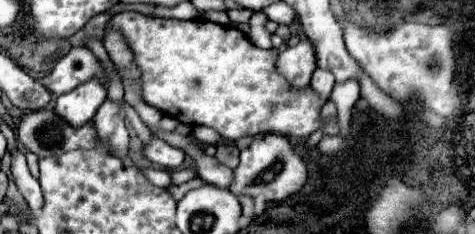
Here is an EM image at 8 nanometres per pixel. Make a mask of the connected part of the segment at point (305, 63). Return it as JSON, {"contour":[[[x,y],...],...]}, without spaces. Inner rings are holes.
{"contour":[[[302,38],[300,44],[280,52],[278,70],[288,78],[292,88],[304,88],[310,84],[310,76],[316,70],[316,52],[314,44],[308,38]]]}

